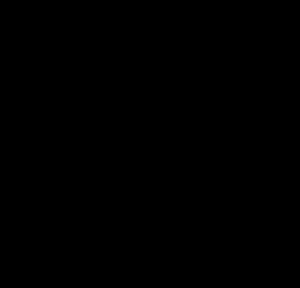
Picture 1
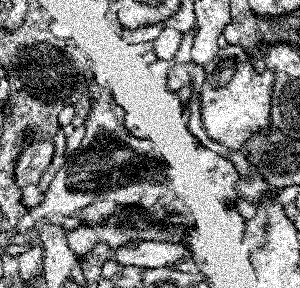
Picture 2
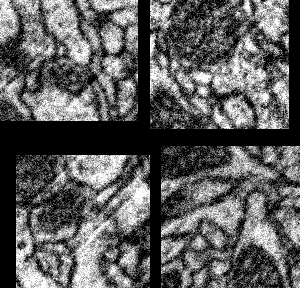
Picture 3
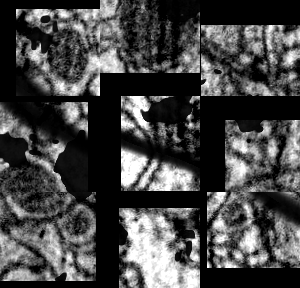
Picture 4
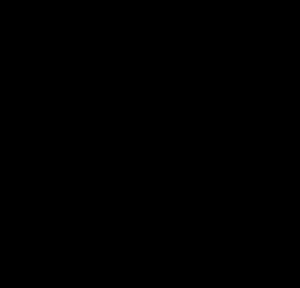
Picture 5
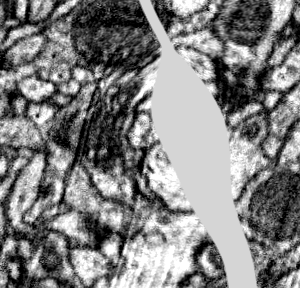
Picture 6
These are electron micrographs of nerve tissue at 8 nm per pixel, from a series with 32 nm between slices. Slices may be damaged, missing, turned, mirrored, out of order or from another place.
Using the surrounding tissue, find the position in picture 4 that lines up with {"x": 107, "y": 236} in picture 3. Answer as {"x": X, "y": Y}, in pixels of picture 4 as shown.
{"x": 162, "y": 231}

